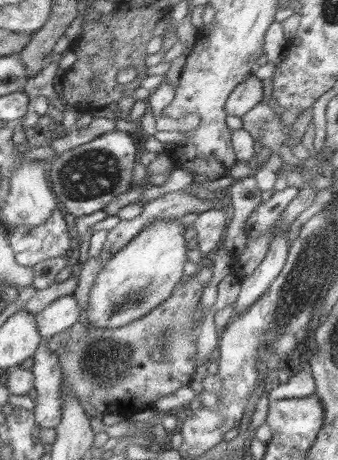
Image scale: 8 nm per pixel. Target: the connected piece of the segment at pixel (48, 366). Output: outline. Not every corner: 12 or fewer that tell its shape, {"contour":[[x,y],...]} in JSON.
{"contour":[[43,339],[32,354],[34,421],[61,418],[61,367]]}

